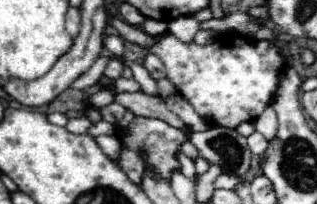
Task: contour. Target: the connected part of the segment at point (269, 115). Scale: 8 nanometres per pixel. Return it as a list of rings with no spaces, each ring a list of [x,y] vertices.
[[[268,106],[256,120],[254,120],[254,126],[258,132],[262,132],[268,140],[274,138],[276,134],[276,128],[278,128],[278,118],[276,118],[276,112],[272,106]]]

